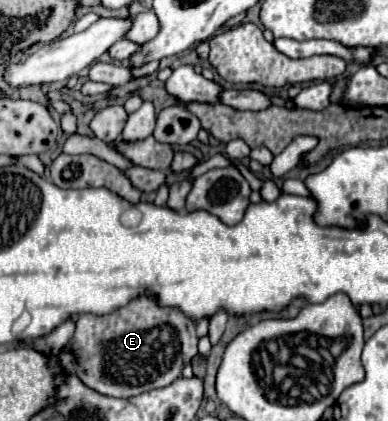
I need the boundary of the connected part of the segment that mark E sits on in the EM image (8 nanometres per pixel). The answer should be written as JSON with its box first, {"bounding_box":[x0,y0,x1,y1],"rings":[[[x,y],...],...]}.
{"bounding_box":[70,297,198,397],"rings":[[[138,297],[112,315],[102,315],[102,317],[80,315],[76,319],[76,333],[70,343],[70,349],[74,355],[70,371],[78,375],[84,385],[88,385],[90,389],[102,395],[132,397],[150,389],[166,387],[172,381],[176,381],[182,375],[184,363],[198,353],[196,345],[198,345],[196,327],[188,317],[184,317],[178,309],[160,307],[150,297]]]}

